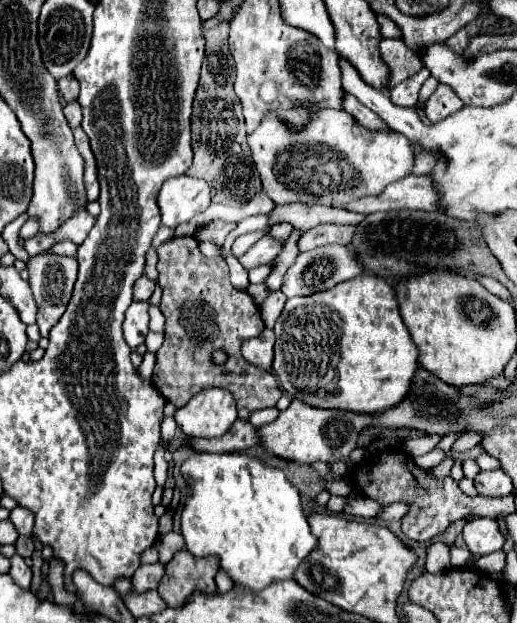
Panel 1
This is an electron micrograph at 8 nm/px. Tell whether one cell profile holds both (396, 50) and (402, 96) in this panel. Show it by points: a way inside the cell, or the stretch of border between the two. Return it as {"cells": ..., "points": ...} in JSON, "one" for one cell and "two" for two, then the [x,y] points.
{"cells":"two","points":[[388,91],[392,89],[392,87],[395,87],[396,85],[403,83],[406,79],[408,79],[408,77],[415,75],[424,67]]}

